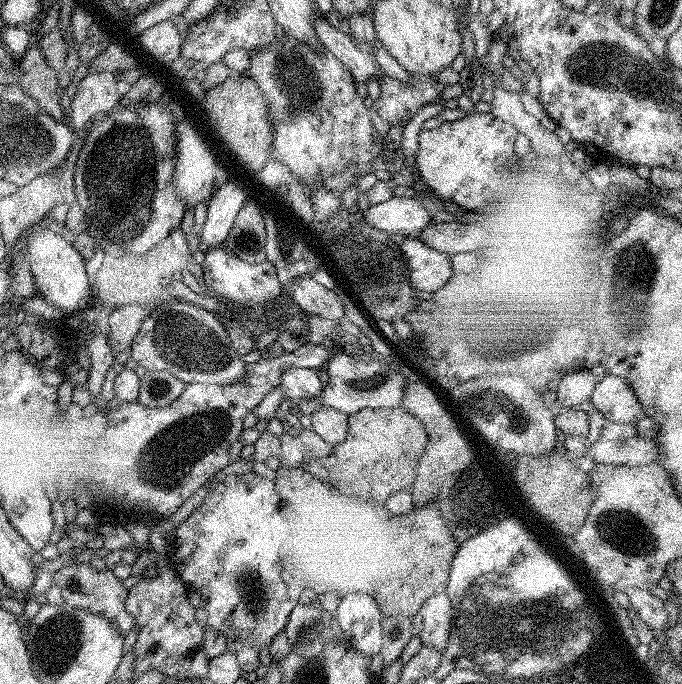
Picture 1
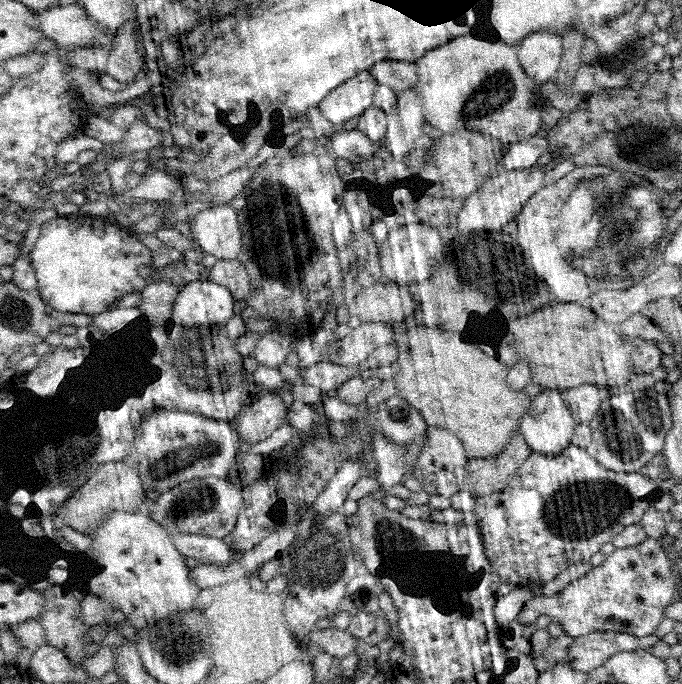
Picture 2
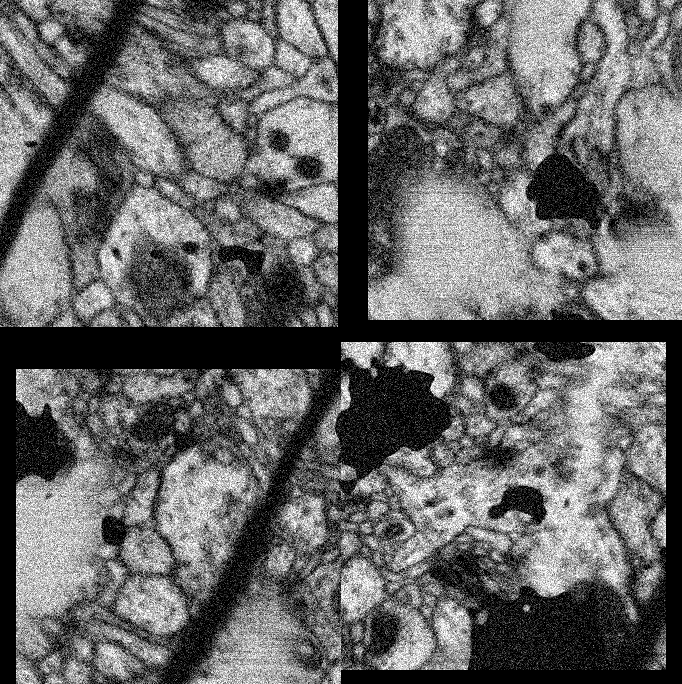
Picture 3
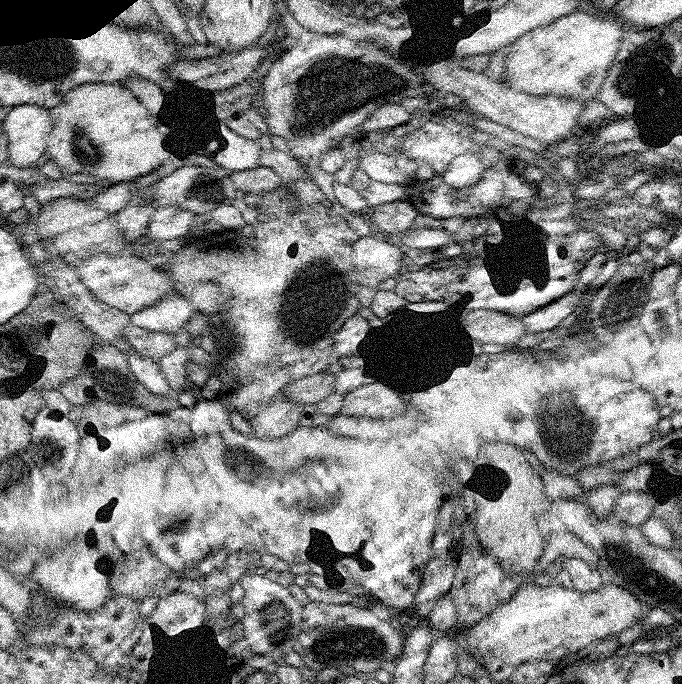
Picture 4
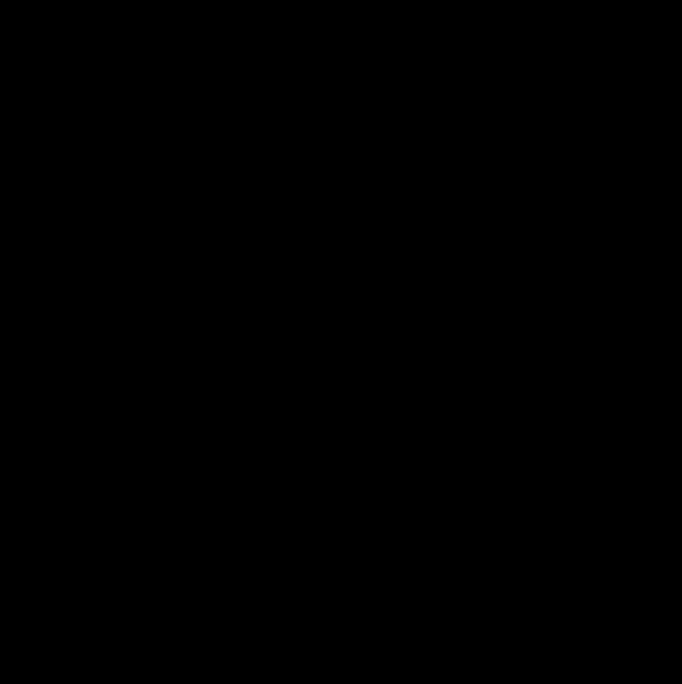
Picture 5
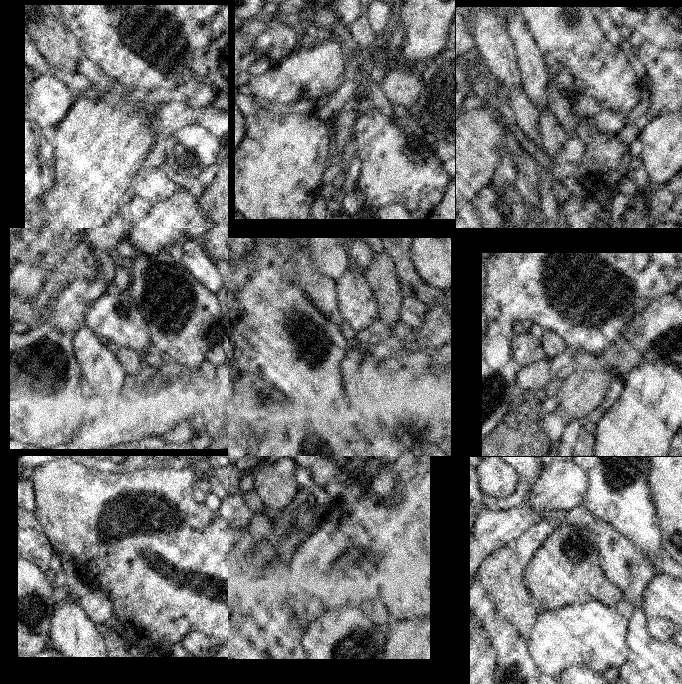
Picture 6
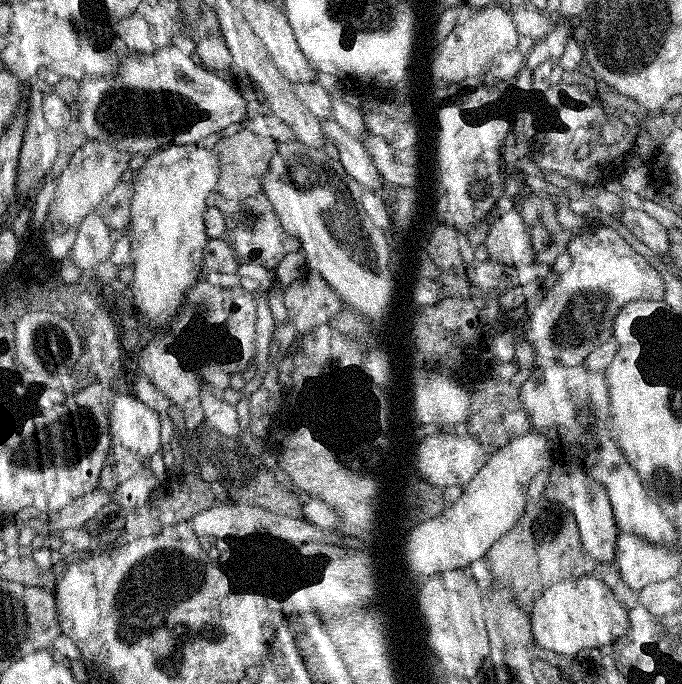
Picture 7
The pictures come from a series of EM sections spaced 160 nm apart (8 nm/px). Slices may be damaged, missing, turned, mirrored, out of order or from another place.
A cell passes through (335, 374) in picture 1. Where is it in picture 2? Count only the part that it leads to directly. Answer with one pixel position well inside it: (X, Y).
(390, 455)

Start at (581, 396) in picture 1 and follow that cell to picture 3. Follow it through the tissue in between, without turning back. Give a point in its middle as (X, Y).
(250, 45)

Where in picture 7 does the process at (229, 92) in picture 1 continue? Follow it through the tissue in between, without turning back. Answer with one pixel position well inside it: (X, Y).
(243, 155)

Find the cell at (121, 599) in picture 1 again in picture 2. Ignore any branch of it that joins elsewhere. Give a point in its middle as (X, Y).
(588, 651)

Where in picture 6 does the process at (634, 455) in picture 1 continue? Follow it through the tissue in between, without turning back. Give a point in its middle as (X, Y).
(562, 486)

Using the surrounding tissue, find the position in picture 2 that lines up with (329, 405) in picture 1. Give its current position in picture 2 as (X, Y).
(390, 424)

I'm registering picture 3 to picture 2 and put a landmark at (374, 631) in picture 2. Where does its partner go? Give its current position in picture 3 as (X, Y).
(477, 436)

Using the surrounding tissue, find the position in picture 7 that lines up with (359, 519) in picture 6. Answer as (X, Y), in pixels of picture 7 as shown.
(609, 245)

